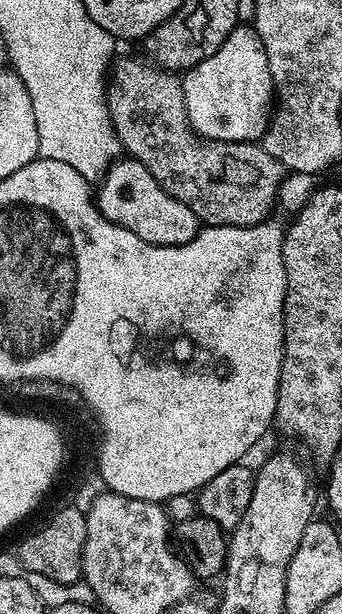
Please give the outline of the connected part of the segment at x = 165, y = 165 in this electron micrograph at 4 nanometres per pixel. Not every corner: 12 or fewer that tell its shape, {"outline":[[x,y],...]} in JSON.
{"outline":[[118,57],[118,147],[205,226],[270,217],[287,174],[194,134],[182,79]]}

